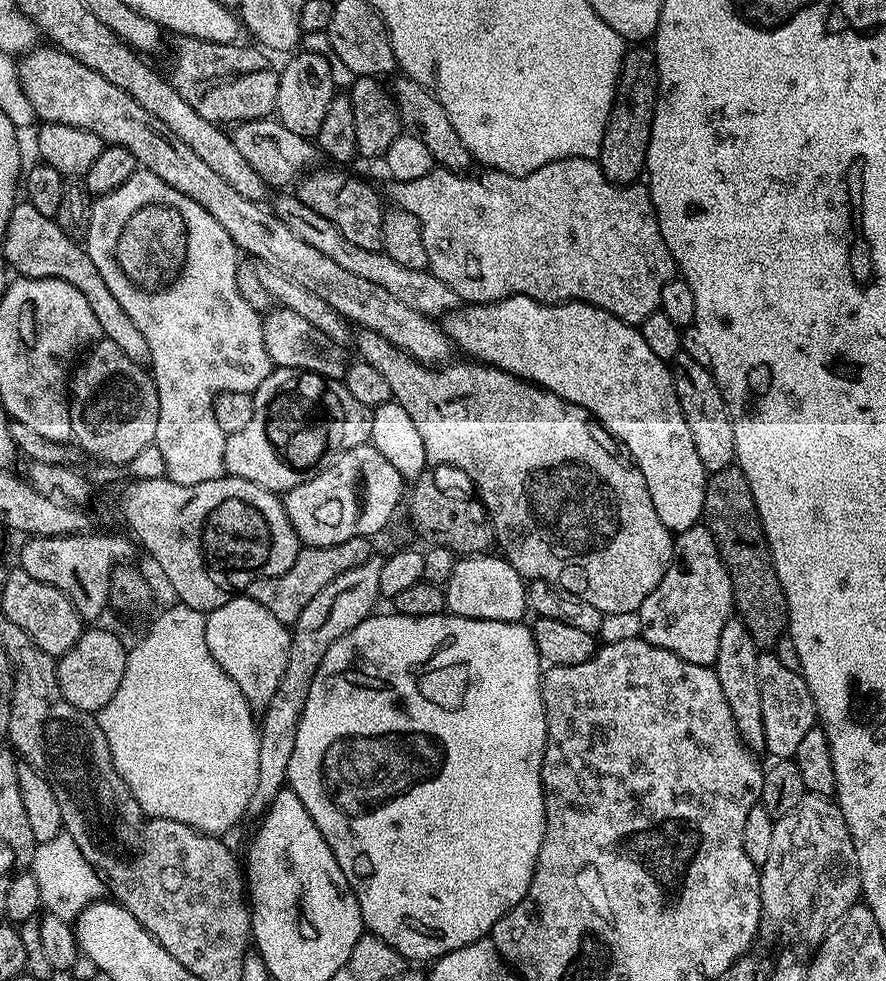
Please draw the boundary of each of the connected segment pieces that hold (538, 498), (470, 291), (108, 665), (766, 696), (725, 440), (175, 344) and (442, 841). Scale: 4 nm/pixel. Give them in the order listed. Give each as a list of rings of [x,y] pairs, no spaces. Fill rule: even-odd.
[[[365,328],[355,333],[354,346],[360,350],[359,359],[363,363],[374,366],[374,370],[378,370],[382,378],[386,378],[394,400],[410,414],[422,437],[427,463],[432,466],[449,464],[452,468],[461,468],[472,479],[477,492],[475,495],[488,511],[488,519],[492,521],[494,540],[498,548],[499,544],[501,548],[499,551],[525,581],[544,580],[547,584],[562,589],[563,592],[569,592],[590,602],[590,606],[594,606],[602,614],[639,612],[642,602],[646,602],[646,598],[658,586],[658,582],[662,582],[670,566],[674,534],[666,526],[662,526],[662,518],[658,518],[658,510],[654,510],[654,502],[650,502],[650,490],[646,490],[646,478],[642,478],[642,470],[638,470],[635,460],[629,456],[623,444],[615,440],[586,409],[558,398],[553,392],[545,392],[536,386],[525,386],[517,377],[499,368],[476,364],[473,364],[474,366],[456,364],[453,368],[419,364],[413,356],[406,355],[400,348],[395,348],[390,342],[386,342],[382,334],[374,334]]]
[[[577,156],[555,160],[525,176],[511,176],[495,170],[484,170],[481,173],[481,176],[463,176],[465,174],[463,171],[436,166],[431,172],[421,176],[414,176],[407,180],[392,180],[388,188],[389,198],[396,203],[393,205],[399,211],[409,212],[414,218],[418,218],[422,230],[422,242],[426,246],[428,255],[428,268],[438,278],[442,278],[442,282],[446,282],[446,286],[450,286],[454,294],[460,296],[461,301],[469,305],[493,304],[511,296],[528,296],[540,304],[563,304],[569,300],[578,300],[586,304],[594,304],[633,326],[640,325],[650,313],[659,309],[662,286],[666,286],[666,282],[674,276],[674,261],[672,252],[662,236],[660,223],[652,205],[652,195],[648,193],[643,183],[613,182],[608,179],[596,160]]]
[[[89,627],[78,642],[66,655],[59,657],[56,673],[58,674],[58,686],[70,702],[80,712],[99,714],[102,706],[114,698],[118,686],[124,677],[129,649],[112,632],[104,628]]]
[[[772,650],[761,651],[758,655],[758,694],[762,694],[762,730],[764,731],[764,748],[769,757],[777,760],[791,760],[795,757],[802,738],[812,728],[817,727],[816,703],[806,686],[803,675],[795,667],[783,664]]]
[[[683,350],[671,360],[670,367],[674,378],[674,390],[678,394],[686,426],[690,426],[694,450],[698,450],[698,458],[702,458],[705,473],[721,472],[723,468],[733,467],[736,458],[734,426],[728,413],[728,403],[724,401],[724,391],[712,377],[711,367],[694,362],[694,358],[690,358],[690,354]]]
[[[137,170],[118,190],[110,190],[110,194],[97,196],[92,202],[90,214],[90,226],[86,237],[86,251],[90,262],[98,266],[98,274],[102,276],[102,282],[106,284],[110,294],[118,300],[118,306],[127,317],[138,326],[142,338],[146,338],[148,358],[150,361],[150,375],[156,382],[158,390],[158,430],[156,431],[155,451],[160,451],[164,464],[168,467],[167,479],[179,484],[197,484],[198,482],[210,482],[214,478],[225,475],[224,459],[226,458],[226,442],[222,426],[218,426],[218,418],[214,416],[214,406],[217,396],[223,396],[225,392],[255,392],[258,385],[272,372],[274,367],[272,358],[266,348],[264,337],[264,321],[256,304],[251,304],[238,288],[238,270],[242,263],[242,253],[232,241],[232,236],[226,232],[222,222],[212,217],[207,208],[202,207],[197,200],[179,192],[162,180],[158,174],[147,170]]]
[[[373,614],[367,616],[363,622],[354,626],[352,632],[338,638],[338,642],[334,642],[334,646],[330,646],[330,650],[326,650],[326,658],[322,658],[322,662],[314,674],[314,682],[310,682],[310,694],[306,694],[306,704],[298,722],[298,734],[294,734],[294,752],[290,754],[287,787],[291,788],[294,794],[298,794],[298,798],[302,798],[302,806],[306,806],[310,818],[314,818],[314,826],[318,826],[318,830],[322,834],[322,838],[326,838],[338,866],[342,866],[342,874],[346,874],[346,882],[350,882],[350,886],[358,898],[358,906],[362,910],[365,929],[382,942],[389,944],[398,955],[404,957],[405,961],[428,960],[427,962],[432,962],[448,952],[485,939],[498,922],[498,918],[502,918],[514,906],[518,906],[518,902],[522,902],[522,898],[530,890],[530,882],[538,862],[538,850],[542,846],[544,837],[544,783],[540,781],[540,771],[542,770],[544,743],[546,742],[546,714],[544,713],[542,686],[540,685],[542,661],[534,646],[532,629],[524,622],[490,622],[489,620],[475,620],[451,614],[427,616],[426,618],[391,615]]]

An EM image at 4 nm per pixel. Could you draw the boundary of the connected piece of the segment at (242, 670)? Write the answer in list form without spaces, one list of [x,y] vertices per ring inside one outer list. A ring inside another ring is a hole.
[[[246,594],[235,596],[226,606],[218,606],[207,613],[204,621],[206,646],[210,646],[214,662],[234,678],[238,690],[242,690],[253,709],[267,708],[270,698],[274,698],[274,690],[278,690],[278,682],[282,682],[282,674],[286,674],[286,658],[292,641],[289,625],[278,622],[266,606],[254,602]]]

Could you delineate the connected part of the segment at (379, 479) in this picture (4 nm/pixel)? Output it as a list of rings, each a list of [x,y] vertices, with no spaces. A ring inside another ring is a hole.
[[[366,443],[342,454],[338,462],[310,478],[310,482],[294,486],[283,501],[301,545],[325,548],[338,546],[338,542],[350,542],[350,538],[359,536],[375,537],[375,532],[382,531],[391,522],[396,507],[399,504],[401,507],[405,492],[404,477],[371,443]]]

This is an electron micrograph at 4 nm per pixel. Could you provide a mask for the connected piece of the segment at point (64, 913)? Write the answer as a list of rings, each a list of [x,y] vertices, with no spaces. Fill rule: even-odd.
[[[67,834],[60,835],[50,843],[39,845],[32,855],[30,871],[38,878],[43,907],[51,915],[69,922],[75,921],[84,905],[93,903],[102,892],[101,877],[95,868],[84,861],[82,850],[78,850],[78,846]]]

